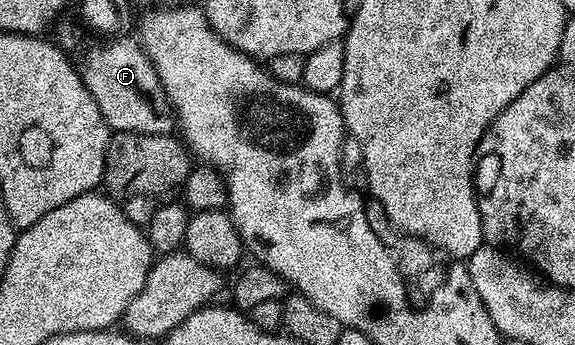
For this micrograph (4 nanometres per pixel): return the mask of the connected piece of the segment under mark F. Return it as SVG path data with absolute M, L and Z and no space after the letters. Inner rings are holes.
M116 34L111 38L92 38L80 48L78 71L90 98L94 98L102 118L113 133L137 132L167 136L177 127L172 104L166 98L166 90L154 70L154 62L144 53L139 39L132 40L128 34ZM108 40L108 41L104 41Z

